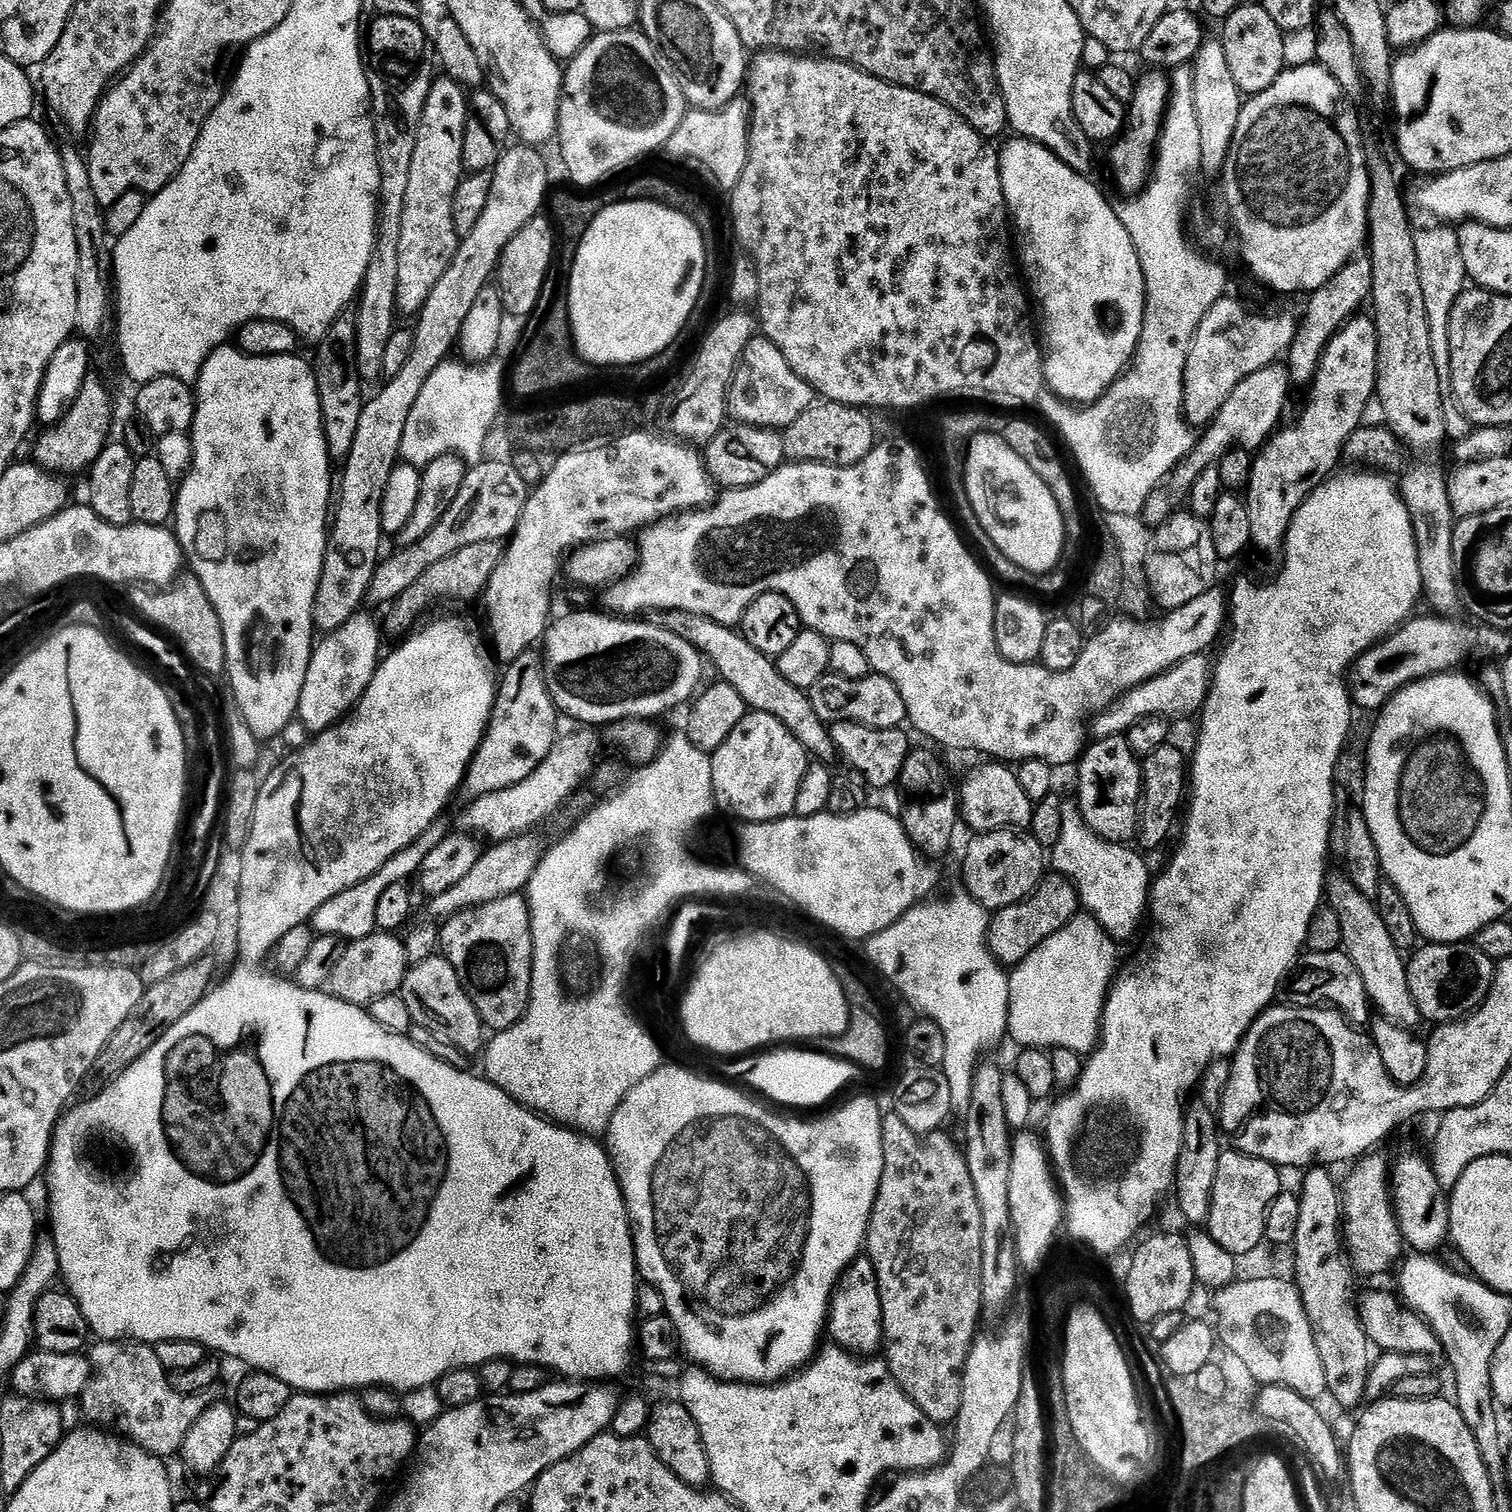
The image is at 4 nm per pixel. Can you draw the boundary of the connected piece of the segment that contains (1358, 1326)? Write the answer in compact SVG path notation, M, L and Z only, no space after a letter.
M1312 1166L1303 1173L1304 1185L1298 1191L1300 1201L1300 1213L1298 1214L1298 1226L1296 1236L1292 1239L1291 1246L1296 1259L1296 1275L1294 1283L1300 1291L1301 1304L1305 1310L1305 1316L1312 1327L1312 1333L1316 1338L1318 1354L1322 1358L1322 1366L1325 1370L1327 1391L1340 1404L1356 1404L1360 1399L1365 1399L1368 1383L1368 1375L1374 1363L1374 1345L1364 1333L1361 1313L1358 1304L1352 1301L1352 1276L1354 1269L1346 1259L1345 1249L1342 1247L1342 1192L1332 1181L1332 1176L1327 1167Z

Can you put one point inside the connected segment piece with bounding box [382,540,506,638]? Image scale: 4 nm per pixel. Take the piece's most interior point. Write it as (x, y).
(464, 575)

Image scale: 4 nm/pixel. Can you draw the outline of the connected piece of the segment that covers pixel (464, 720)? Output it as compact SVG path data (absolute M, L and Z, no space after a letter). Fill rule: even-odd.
M448 616L445 620L436 620L433 624L426 625L421 632L414 632L407 638L401 639L397 643L401 644L389 656L387 653L381 659L370 686L361 696L355 708L351 709L343 719L333 724L331 728L319 733L313 739L316 740L313 744L306 745L301 752L294 753L285 764L278 765L268 777L263 777L257 805L254 806L252 826L242 856L238 960L259 960L264 964L260 958L260 952L264 952L264 948L272 952L268 944L271 944L275 949L277 946L272 943L272 940L279 944L280 941L276 939L276 936L281 940L284 939L280 932L290 934L290 930L294 930L292 924L297 928L307 925L311 921L312 915L323 904L330 902L330 898L334 898L338 894L350 890L355 884L361 884L363 880L371 878L384 864L394 858L394 854L409 848L435 820L441 819L445 815L444 807L451 802L452 795L456 791L458 793L461 791L462 785L469 775L472 759L476 757L476 751L480 749L480 743L484 740L484 734L488 730L488 721L492 718L492 708L496 705L498 683L496 684L495 678L492 677L492 668L488 665L483 650L480 649L479 638L462 621Z

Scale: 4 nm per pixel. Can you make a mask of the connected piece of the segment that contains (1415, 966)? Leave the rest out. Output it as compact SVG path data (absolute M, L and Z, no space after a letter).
M1428 942L1423 946L1417 947L1411 953L1411 956L1413 955L1412 960L1410 956L1406 964L1410 994L1418 1006L1421 1017L1425 1021L1433 1020L1433 1025L1439 1026L1471 1016L1483 1004L1485 998L1488 997L1488 991L1492 985L1492 976L1496 973L1494 961L1468 942L1458 944L1434 944Z

